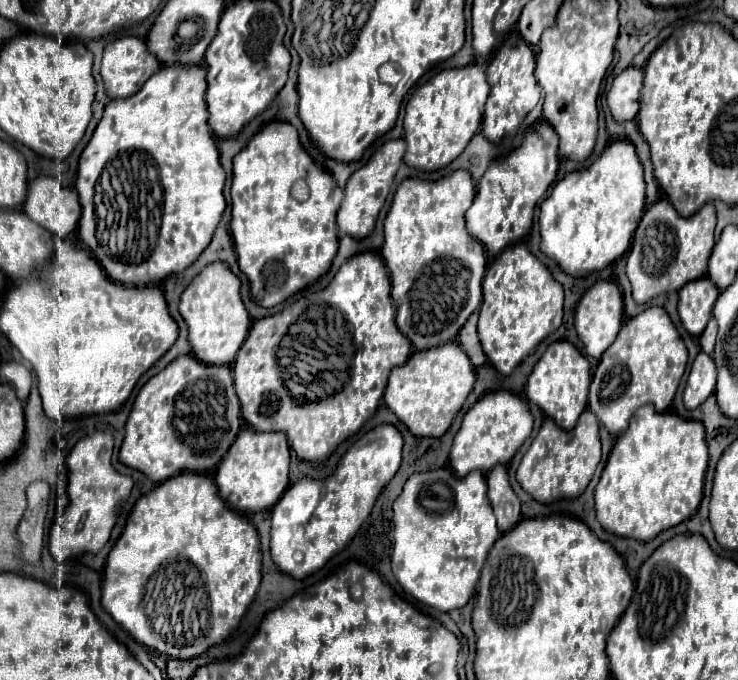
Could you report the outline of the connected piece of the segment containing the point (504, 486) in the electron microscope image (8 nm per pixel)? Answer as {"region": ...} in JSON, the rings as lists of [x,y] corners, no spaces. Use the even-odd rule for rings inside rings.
{"region":[[[497,465],[487,475],[487,499],[495,511],[497,527],[503,533],[511,531],[521,519],[521,503],[509,485],[507,469],[503,465]]]}

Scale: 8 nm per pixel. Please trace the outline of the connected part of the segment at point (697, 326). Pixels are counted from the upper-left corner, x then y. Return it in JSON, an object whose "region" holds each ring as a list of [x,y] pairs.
{"region":[[[707,277],[691,281],[679,291],[677,311],[689,335],[699,337],[703,333],[703,329],[711,319],[711,311],[717,297],[719,289]]]}

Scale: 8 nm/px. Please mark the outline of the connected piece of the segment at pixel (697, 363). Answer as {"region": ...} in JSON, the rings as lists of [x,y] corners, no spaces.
{"region":[[[703,351],[693,361],[693,367],[687,377],[687,385],[683,391],[683,403],[687,409],[697,409],[715,389],[715,363],[711,363],[709,355]]]}

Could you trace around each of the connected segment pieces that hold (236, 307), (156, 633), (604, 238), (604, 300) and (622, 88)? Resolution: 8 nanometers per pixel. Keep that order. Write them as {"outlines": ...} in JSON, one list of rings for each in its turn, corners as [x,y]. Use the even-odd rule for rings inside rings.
{"outlines":[[[[225,263],[207,265],[181,293],[179,313],[189,327],[189,345],[193,355],[207,365],[231,365],[237,357],[239,347],[243,345],[251,317],[239,295],[239,279],[229,271]]],[[[181,473],[135,503],[123,535],[107,557],[101,603],[137,643],[171,659],[187,661],[231,637],[253,603],[259,583],[261,553],[255,527],[245,515],[231,511],[219,499],[213,479],[199,473]]],[[[611,141],[589,169],[573,171],[563,177],[541,203],[541,251],[553,259],[563,273],[587,277],[629,251],[643,213],[645,181],[635,147],[631,147],[631,143]]],[[[599,281],[595,283],[579,301],[577,309],[575,309],[575,327],[577,327],[577,335],[585,345],[585,351],[595,357],[601,359],[601,355],[607,351],[607,347],[615,341],[621,325],[623,325],[623,295],[621,289],[611,283],[611,281]]],[[[627,67],[615,77],[611,91],[607,93],[607,105],[617,123],[637,117],[639,93],[643,87],[643,71],[637,67]]]]}

